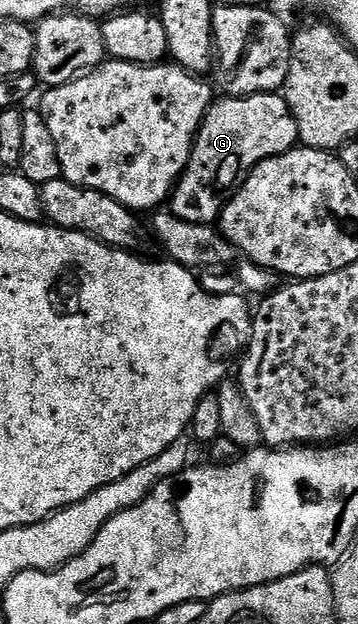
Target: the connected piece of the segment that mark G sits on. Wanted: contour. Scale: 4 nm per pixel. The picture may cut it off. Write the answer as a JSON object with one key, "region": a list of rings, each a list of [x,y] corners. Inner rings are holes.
{"region":[[[284,94],[221,97],[205,115],[193,143],[189,164],[168,200],[168,210],[176,219],[192,223],[218,222],[223,206],[221,179],[229,189],[236,188],[254,167],[276,155],[292,151],[299,143],[299,125]]]}

